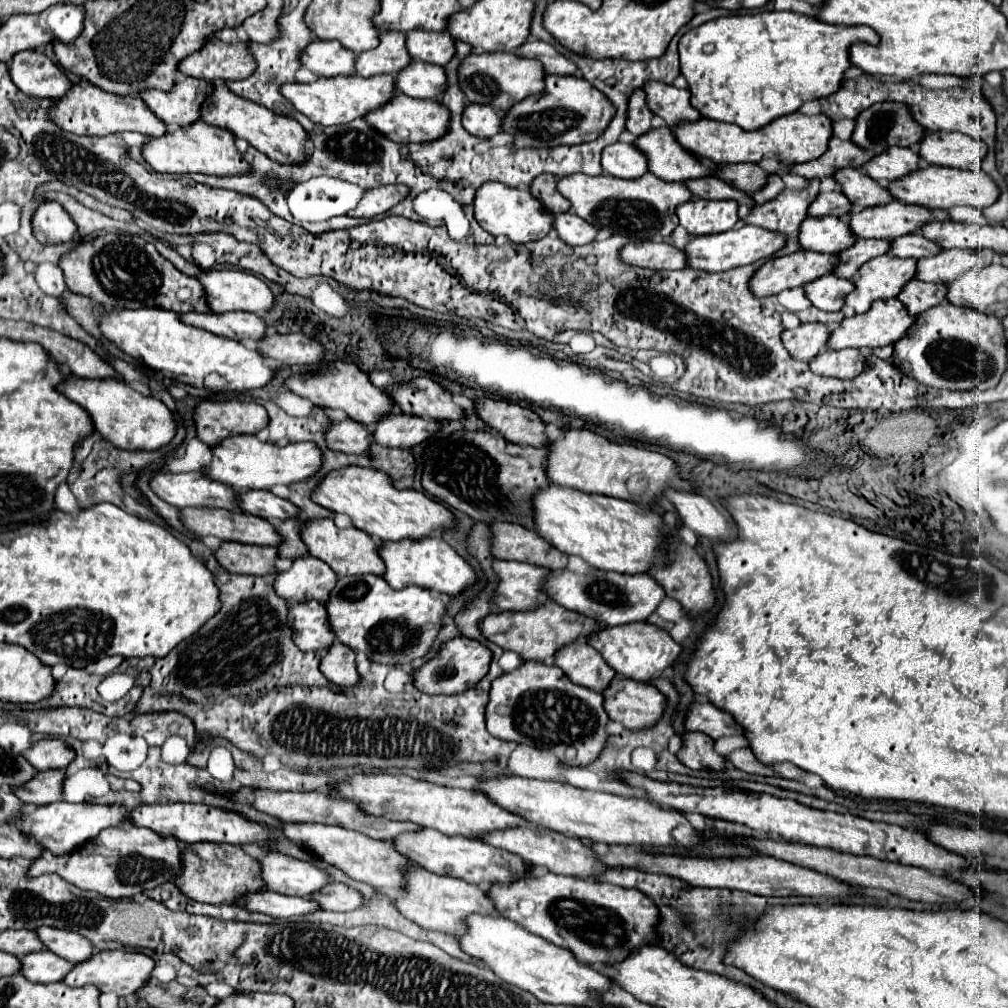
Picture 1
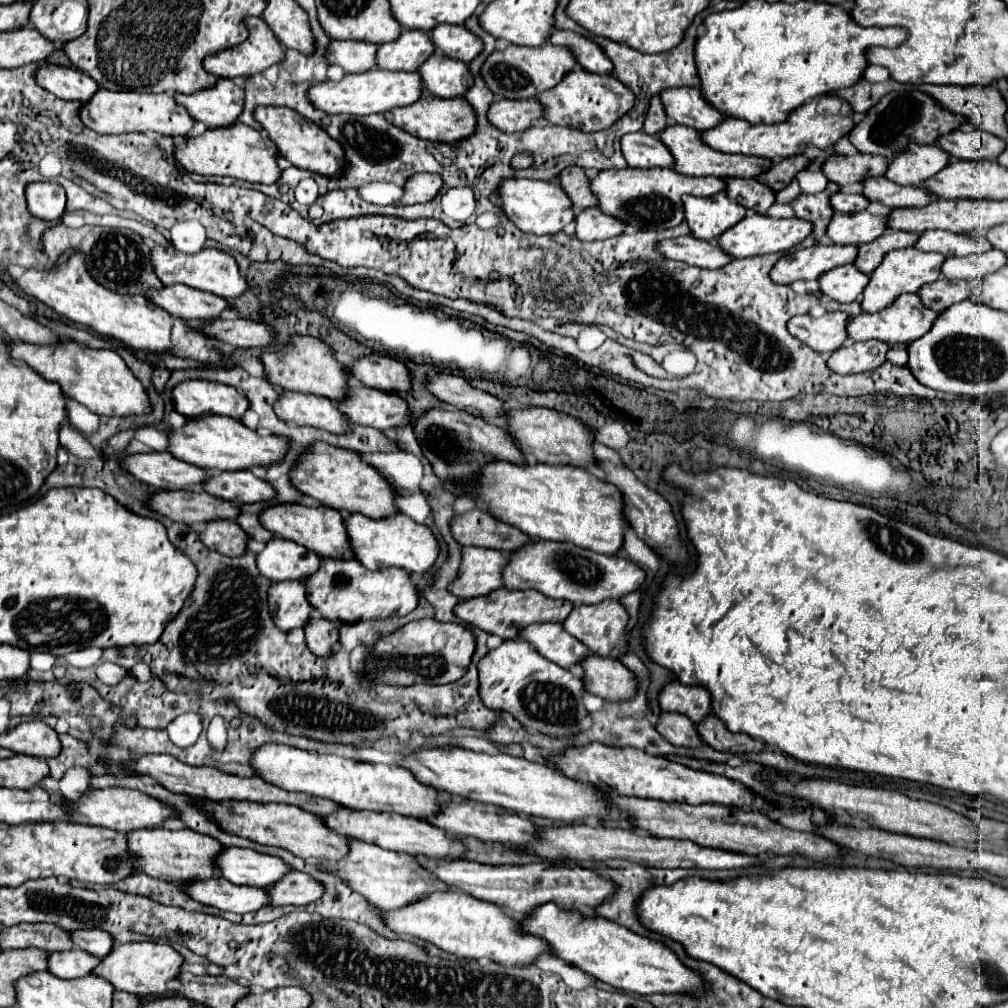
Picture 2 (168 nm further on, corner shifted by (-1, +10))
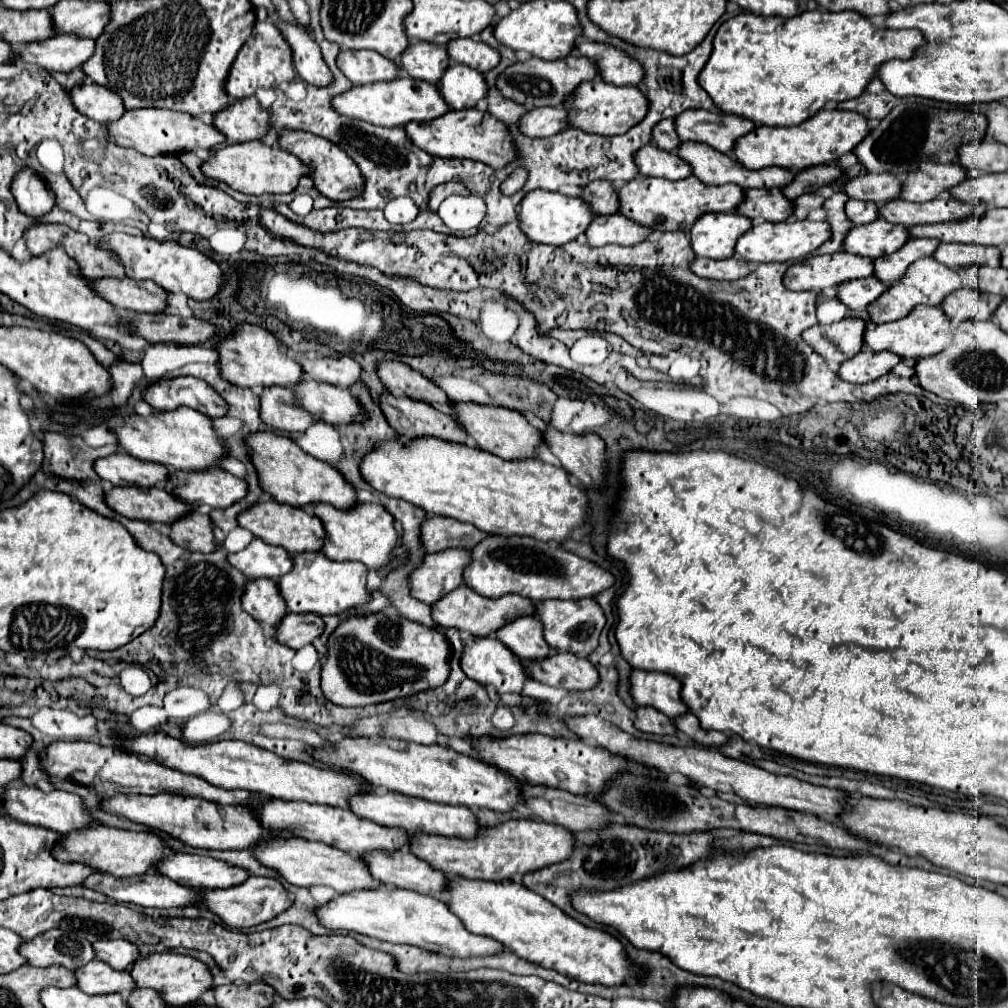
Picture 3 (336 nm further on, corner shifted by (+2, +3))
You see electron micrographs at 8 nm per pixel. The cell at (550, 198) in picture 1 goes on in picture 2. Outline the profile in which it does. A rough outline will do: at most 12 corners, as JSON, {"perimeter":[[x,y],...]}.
{"perimeter":[[567,167],[557,183],[575,213],[597,205],[581,167]]}

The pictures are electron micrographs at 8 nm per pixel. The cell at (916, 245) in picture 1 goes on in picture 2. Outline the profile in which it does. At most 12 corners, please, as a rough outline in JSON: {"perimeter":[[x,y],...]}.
{"perimeter":[[923,231],[919,251],[949,255],[985,253],[987,239],[951,231]]}

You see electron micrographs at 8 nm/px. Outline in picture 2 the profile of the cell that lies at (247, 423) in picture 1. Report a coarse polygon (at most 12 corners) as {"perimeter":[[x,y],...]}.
{"perimeter":[[183,381],[171,393],[189,417],[243,417],[247,397],[231,385]]}

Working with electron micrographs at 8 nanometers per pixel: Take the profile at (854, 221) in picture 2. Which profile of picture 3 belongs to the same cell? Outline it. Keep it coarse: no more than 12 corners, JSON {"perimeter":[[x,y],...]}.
{"perimeter":[[884,218],[852,228],[844,250],[876,260],[900,250],[906,226]]}

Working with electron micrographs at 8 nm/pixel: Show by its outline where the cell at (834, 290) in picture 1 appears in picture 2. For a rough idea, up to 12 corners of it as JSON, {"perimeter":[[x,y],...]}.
{"perimeter":[[855,265],[819,277],[819,289],[837,303],[861,295],[869,275]]}

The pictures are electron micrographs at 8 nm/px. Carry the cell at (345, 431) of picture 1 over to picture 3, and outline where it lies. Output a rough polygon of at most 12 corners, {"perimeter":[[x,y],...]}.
{"perimeter":[[282,386],[260,394],[260,420],[272,430],[304,432],[314,418]]}

